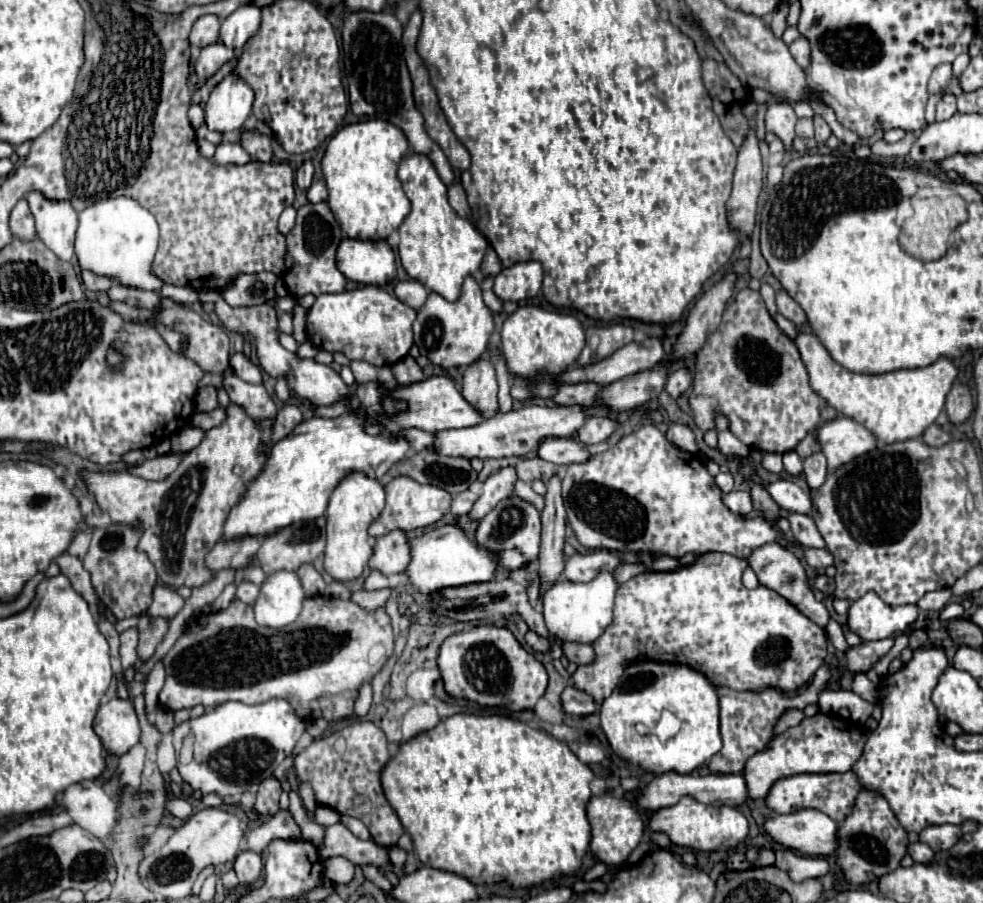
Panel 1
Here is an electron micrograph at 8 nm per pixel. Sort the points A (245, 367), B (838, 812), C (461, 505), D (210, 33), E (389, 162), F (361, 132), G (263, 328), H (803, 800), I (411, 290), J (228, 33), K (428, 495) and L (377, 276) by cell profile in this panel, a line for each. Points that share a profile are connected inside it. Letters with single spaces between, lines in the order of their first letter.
A
B H
C
D
E F
G
I
J
K
L

